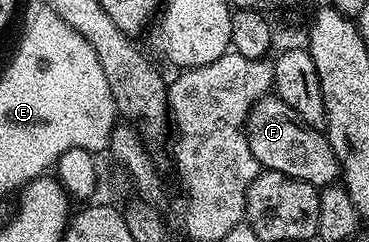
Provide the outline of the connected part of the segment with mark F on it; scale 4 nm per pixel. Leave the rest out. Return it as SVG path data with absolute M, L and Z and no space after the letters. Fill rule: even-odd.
M267 94L254 103L254 109L246 120L246 137L248 146L252 146L252 154L256 154L263 169L288 174L313 184L319 190L339 179L338 159L325 135L298 119L296 110L279 100L277 95Z

